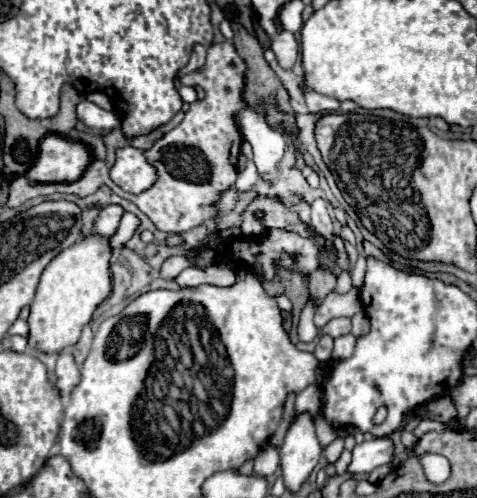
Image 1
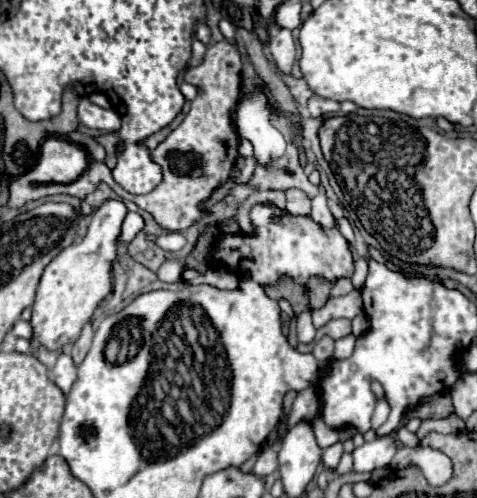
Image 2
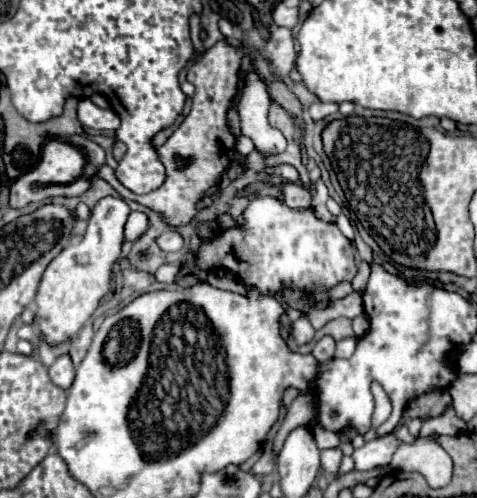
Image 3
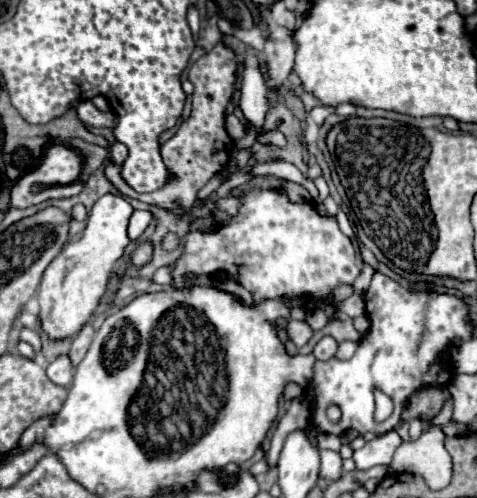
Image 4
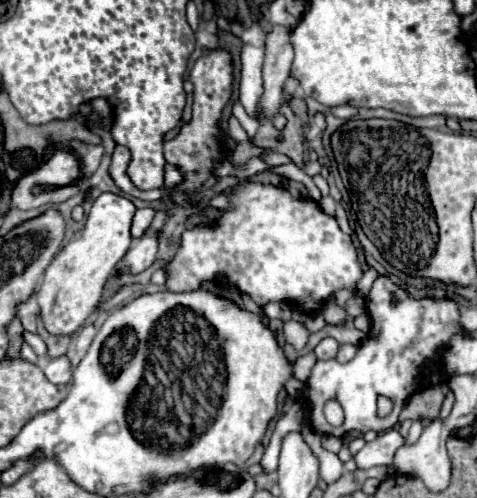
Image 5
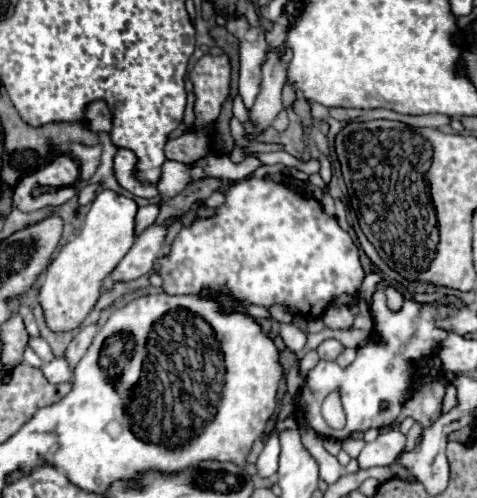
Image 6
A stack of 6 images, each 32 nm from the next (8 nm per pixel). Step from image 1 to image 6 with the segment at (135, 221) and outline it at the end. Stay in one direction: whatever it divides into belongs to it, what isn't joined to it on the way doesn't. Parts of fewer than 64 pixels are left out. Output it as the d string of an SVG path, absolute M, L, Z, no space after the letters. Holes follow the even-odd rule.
M148 204L144 208L138 208L138 214L136 214L136 234L140 234L146 226L154 224L154 220L158 218L158 212L160 212L160 204Z

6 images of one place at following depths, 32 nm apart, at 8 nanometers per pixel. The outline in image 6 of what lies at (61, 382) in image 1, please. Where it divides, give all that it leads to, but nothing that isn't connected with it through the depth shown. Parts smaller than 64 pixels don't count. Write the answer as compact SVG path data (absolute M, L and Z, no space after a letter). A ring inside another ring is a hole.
M54 358L50 364L46 364L42 368L44 376L48 382L52 384L60 384L60 382L68 382L72 378L72 372L68 368L68 362L64 358Z

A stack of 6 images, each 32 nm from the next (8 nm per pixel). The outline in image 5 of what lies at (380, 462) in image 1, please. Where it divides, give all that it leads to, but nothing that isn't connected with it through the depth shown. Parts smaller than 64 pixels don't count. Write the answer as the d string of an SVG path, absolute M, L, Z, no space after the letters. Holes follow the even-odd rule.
M396 428L386 430L382 434L378 434L376 440L368 442L356 456L356 464L358 468L372 468L372 466L390 466L392 464L392 456L396 454L396 448L404 446L404 438L400 436L400 432Z

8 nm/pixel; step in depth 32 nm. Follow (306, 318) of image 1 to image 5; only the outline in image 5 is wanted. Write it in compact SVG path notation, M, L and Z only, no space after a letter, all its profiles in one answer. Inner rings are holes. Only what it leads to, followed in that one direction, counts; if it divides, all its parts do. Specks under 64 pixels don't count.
M288 322L288 328L284 328L284 338L288 340L288 344L292 344L296 350L302 350L308 342L310 332L306 330L304 324L300 322Z

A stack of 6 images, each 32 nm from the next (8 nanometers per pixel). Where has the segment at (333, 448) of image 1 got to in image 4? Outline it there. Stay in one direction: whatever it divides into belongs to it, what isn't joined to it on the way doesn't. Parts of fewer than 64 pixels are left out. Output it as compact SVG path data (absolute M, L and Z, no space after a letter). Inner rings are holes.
M318 448L318 454L320 454L320 476L328 482L334 482L342 476L342 458L338 452L332 452L332 450L320 450Z

